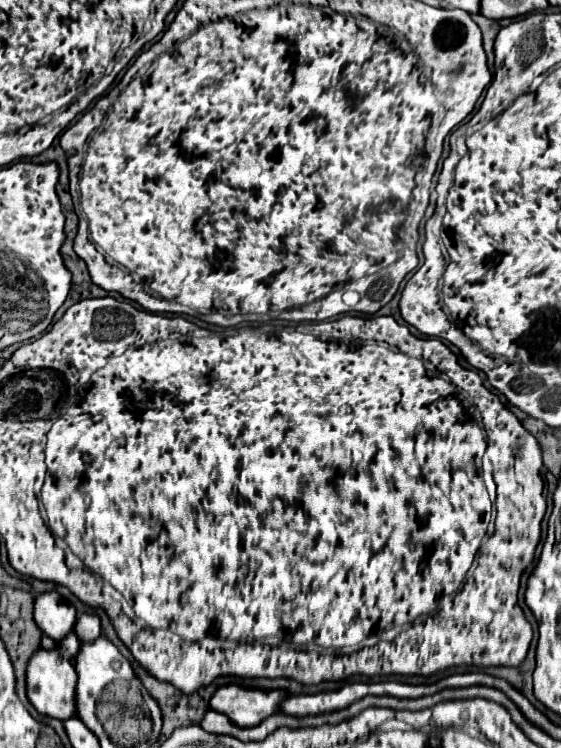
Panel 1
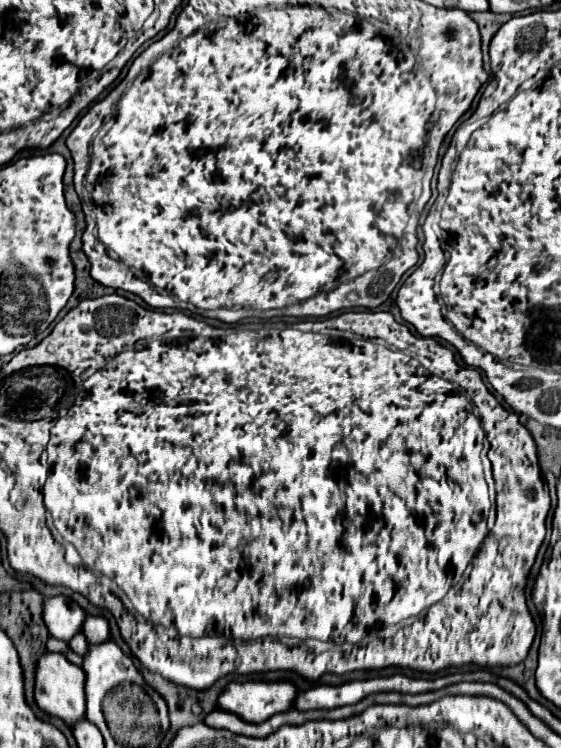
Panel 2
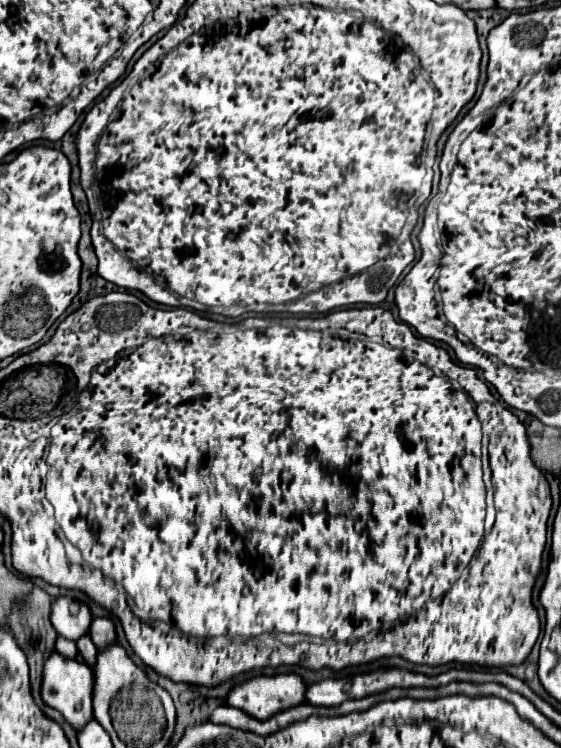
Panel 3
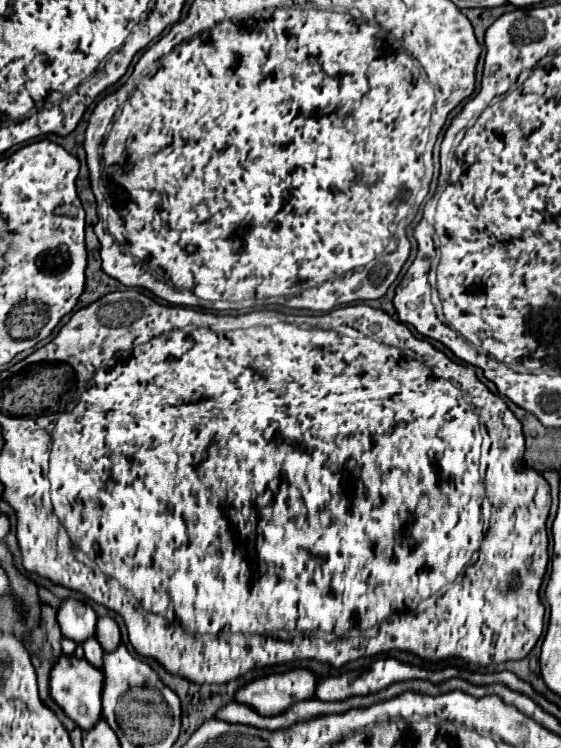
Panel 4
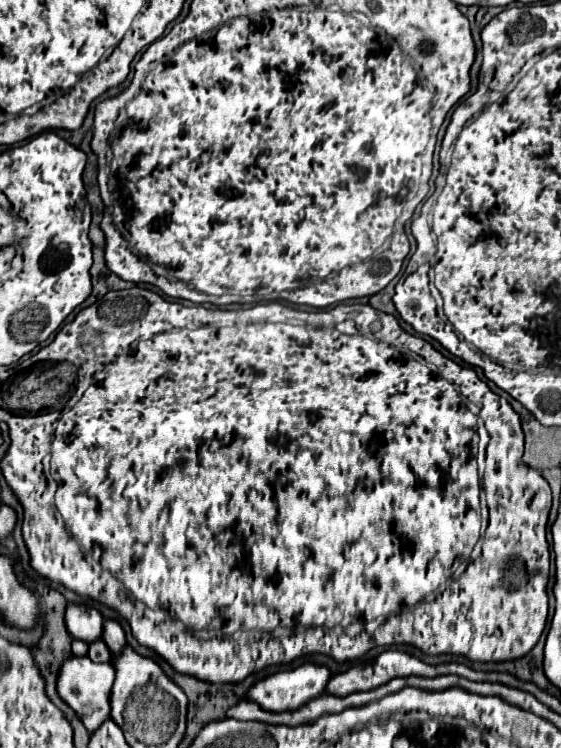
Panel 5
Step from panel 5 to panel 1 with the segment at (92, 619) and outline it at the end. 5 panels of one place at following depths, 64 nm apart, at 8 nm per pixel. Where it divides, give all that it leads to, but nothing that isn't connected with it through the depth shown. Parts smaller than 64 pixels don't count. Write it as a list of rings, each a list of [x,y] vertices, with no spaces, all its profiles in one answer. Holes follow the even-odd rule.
[[[56,590],[44,592],[34,598],[34,620],[46,636],[58,642],[68,632],[72,632],[76,622],[76,608],[60,598]]]

